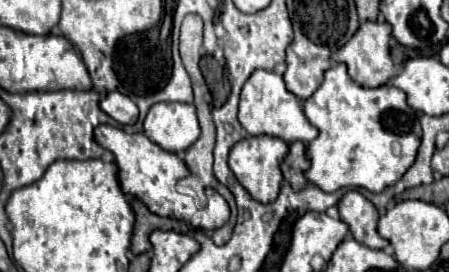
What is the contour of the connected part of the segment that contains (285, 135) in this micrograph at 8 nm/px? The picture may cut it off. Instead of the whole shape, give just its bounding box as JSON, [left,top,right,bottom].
[238,69,318,143]

